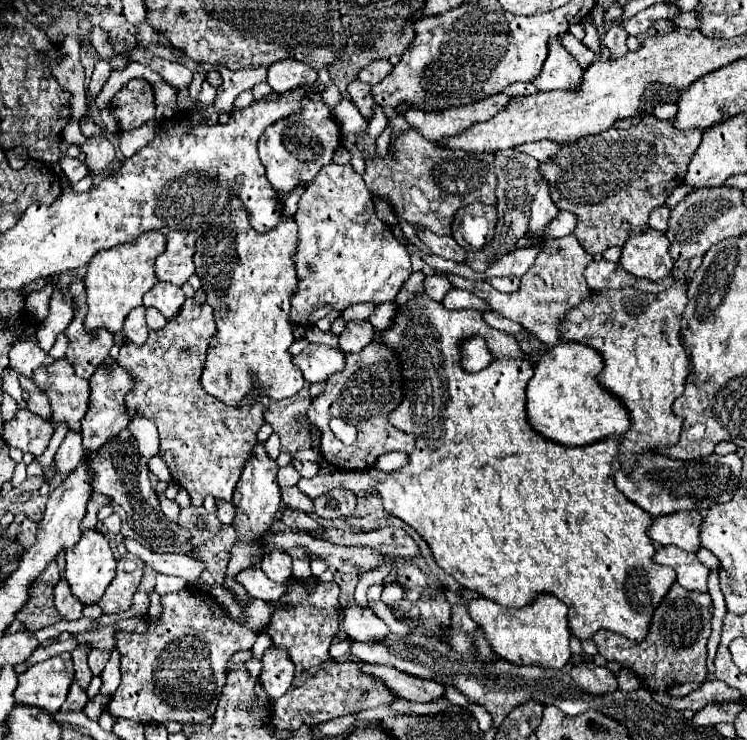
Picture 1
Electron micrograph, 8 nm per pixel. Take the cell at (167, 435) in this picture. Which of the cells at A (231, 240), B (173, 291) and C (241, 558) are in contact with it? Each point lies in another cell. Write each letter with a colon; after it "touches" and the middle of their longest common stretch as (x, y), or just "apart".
A: touches (206, 361)
B: touches (178, 311)
C: touches (241, 472)

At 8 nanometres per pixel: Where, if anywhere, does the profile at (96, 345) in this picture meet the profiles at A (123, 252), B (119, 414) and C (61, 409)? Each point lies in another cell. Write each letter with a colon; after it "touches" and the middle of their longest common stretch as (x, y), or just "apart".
A: touches (85, 315)
B: touches (98, 365)
C: touches (74, 369)

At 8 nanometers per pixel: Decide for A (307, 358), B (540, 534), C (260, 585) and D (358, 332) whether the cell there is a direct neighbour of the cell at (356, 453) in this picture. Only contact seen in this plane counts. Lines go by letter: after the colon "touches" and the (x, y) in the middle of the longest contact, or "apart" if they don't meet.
A: touches (339, 370)
B: touches (401, 391)
C: apart
D: touches (361, 348)

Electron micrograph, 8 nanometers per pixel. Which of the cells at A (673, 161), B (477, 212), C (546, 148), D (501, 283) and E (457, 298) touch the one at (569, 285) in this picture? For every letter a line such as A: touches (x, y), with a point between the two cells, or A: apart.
A: touches (582, 245)
B: apart
C: apart
D: touches (504, 291)
E: touches (476, 295)

